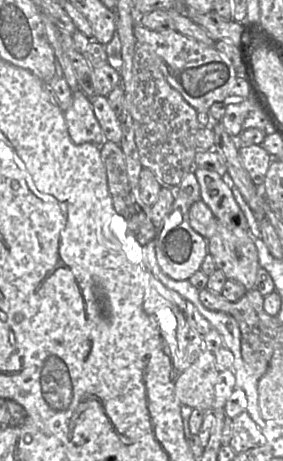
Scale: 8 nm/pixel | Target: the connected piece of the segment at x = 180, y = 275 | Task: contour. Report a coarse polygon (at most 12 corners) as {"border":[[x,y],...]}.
{"border":[[189,216],[173,230],[156,229],[160,270],[189,280],[208,253]]}

